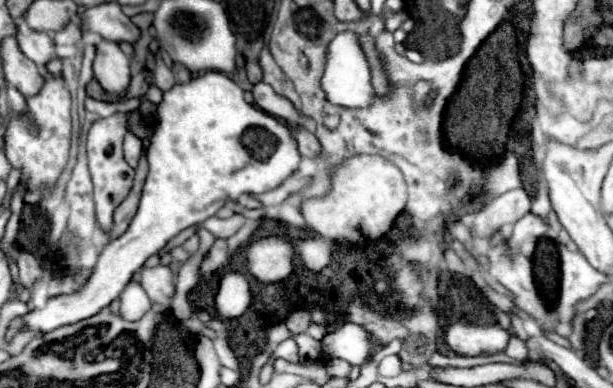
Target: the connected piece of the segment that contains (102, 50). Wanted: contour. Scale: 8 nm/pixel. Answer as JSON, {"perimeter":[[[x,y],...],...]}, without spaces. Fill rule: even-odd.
{"perimeter":[[[100,40],[96,44],[94,78],[110,94],[124,94],[130,84],[130,58],[116,42]]]}

